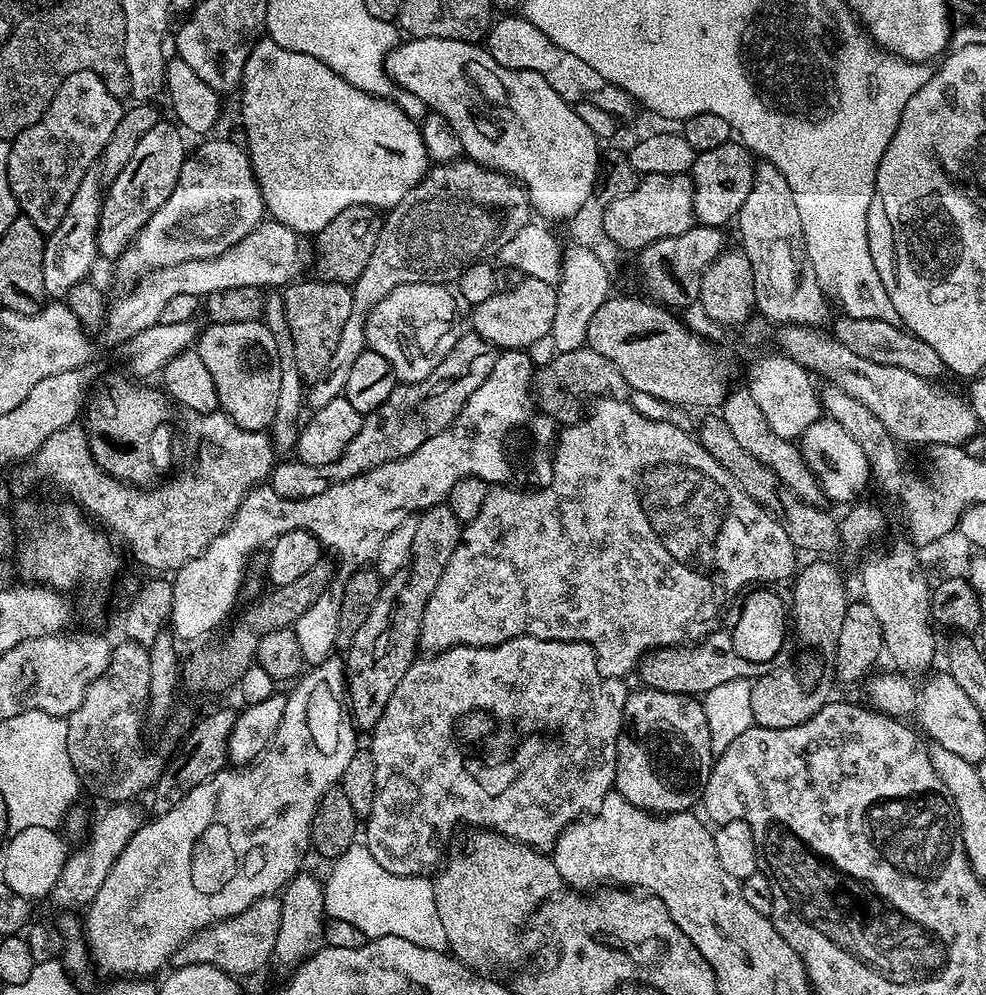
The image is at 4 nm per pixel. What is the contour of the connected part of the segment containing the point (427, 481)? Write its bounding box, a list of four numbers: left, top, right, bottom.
[170,350,558,642]

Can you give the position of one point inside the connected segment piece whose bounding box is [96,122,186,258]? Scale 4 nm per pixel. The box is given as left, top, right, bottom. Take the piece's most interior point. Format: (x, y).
(133, 196)

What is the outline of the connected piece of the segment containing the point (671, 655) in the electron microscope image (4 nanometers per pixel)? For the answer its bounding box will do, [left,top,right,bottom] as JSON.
[638,631,769,698]

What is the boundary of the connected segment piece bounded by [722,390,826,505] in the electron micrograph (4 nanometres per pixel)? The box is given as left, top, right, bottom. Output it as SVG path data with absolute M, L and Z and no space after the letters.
M747 390L733 391L724 399L722 419L726 422L730 434L734 434L734 439L749 454L754 454L754 458L758 462L762 462L764 466L770 466L770 470L774 470L774 474L778 474L780 483L788 491L793 492L798 498L802 498L802 502L807 504L823 505L825 503L826 497L824 492L820 488L815 474L810 471L804 461L799 447L791 440L778 438L778 434L774 434L774 430L770 430L766 418L762 418L762 410L758 406L758 402L754 402L754 398Z

